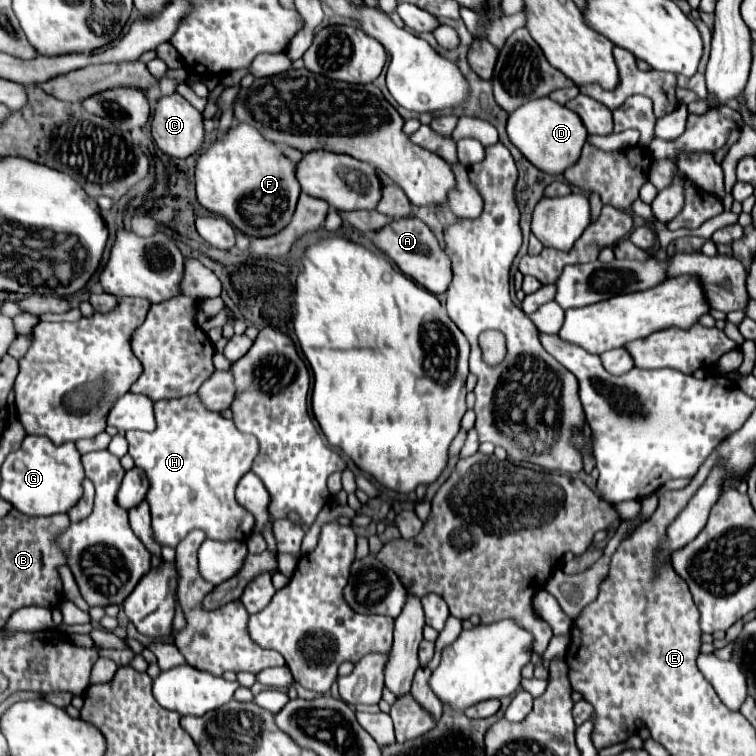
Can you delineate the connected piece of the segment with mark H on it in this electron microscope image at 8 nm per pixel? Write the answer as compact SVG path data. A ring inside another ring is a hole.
M187 395L183 399L169 399L155 403L155 421L157 429L151 433L145 431L127 431L129 455L135 461L135 467L143 469L149 491L147 503L153 517L153 539L161 547L177 547L187 533L193 529L205 531L209 539L215 541L247 541L251 537L251 527L255 527L255 517L243 509L235 499L237 481L251 469L251 463L259 451L255 437L241 433L233 421L205 409L197 397Z

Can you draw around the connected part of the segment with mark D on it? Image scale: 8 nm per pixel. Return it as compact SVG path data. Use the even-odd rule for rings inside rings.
M543 97L543 99L531 99L525 105L517 107L513 113L509 113L507 135L511 143L537 169L543 169L543 173L549 173L549 175L557 175L557 173L563 173L569 165L573 165L579 159L581 147L585 145L585 139L587 139L587 129L583 129L583 123L571 109L567 109L565 105L559 105L549 97Z

